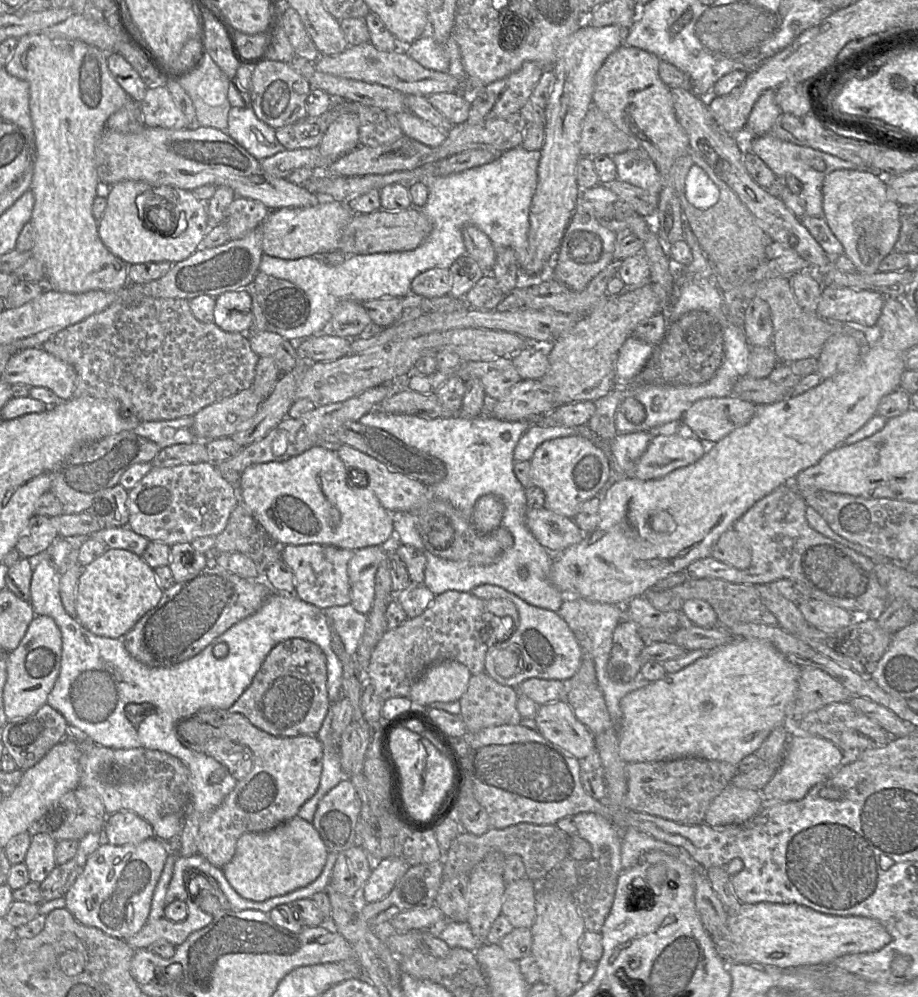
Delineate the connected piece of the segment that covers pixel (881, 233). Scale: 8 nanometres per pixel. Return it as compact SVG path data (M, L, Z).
M840 169L835 170L828 174L822 185L822 195L823 195L823 218L827 222L831 231L835 237L839 240L844 248L844 254L853 262L855 265L856 271L865 273L865 274L874 274L878 272L878 267L881 261L892 251L895 250L895 245L898 240L899 231L900 231L900 214L901 206L892 199L890 196L890 191L887 185L887 178L883 177L882 174L878 174L878 170L869 169L869 170L851 170L851 169Z

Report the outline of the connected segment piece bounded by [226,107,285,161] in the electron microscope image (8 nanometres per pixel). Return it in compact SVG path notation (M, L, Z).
M251 107L230 109L226 133L258 161L285 151L276 138L276 130L259 120Z

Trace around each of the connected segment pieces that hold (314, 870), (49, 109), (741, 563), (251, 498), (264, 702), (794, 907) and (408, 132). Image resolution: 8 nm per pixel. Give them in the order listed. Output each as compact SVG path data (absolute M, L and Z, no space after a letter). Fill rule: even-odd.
M296 816L270 830L241 835L236 842L233 858L222 871L240 896L261 902L315 881L322 872L328 854L313 824Z
M23 36L4 68L11 76L28 82L30 89L35 149L30 187L35 197L30 219L35 232L31 254L44 265L45 289L67 293L120 291L129 282L130 265L105 247L92 214L99 183L95 148L108 118L131 97L112 77L107 53L81 40Z
M733 528L721 534L711 556L740 570L751 564L751 552Z
M313 446L300 455L291 457L286 461L273 461L259 463L248 466L241 475L238 498L253 514L258 523L266 530L269 536L279 545L304 545L321 544L335 546L349 550L358 550L369 546L389 546L395 537L392 514L386 510L375 493L368 486L358 486L354 481L354 471L351 469L351 480L349 480L349 470L336 452L330 451L321 446Z
M290 638L278 643L266 656L251 684L227 710L240 714L254 727L276 737L317 736L330 708L327 689L327 660L322 649L302 638Z
M741 904L735 915L728 915L728 928L735 943L735 963L779 969L828 965L846 954L877 951L891 940L875 919L828 915L797 904Z
M408 110L396 114L403 134L417 142L435 148L446 139L447 134L425 122Z

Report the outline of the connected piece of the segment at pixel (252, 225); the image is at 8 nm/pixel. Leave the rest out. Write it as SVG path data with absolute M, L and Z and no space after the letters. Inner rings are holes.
M236 197L227 208L223 220L229 239L240 239L248 232L260 227L269 211L260 201Z

